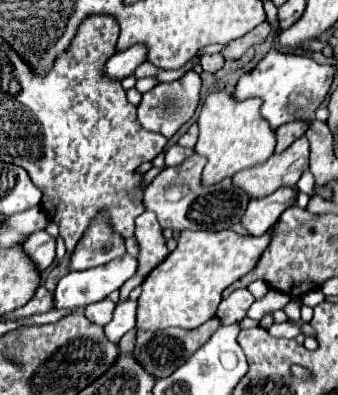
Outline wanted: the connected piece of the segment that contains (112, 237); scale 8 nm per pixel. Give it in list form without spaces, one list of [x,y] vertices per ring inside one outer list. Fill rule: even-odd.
[[[100,212],[94,218],[94,224],[90,224],[90,228],[84,232],[78,248],[74,248],[74,252],[70,254],[68,270],[100,266],[114,260],[116,256],[122,256],[124,252],[124,238],[112,232],[110,222],[106,220],[106,212]]]

